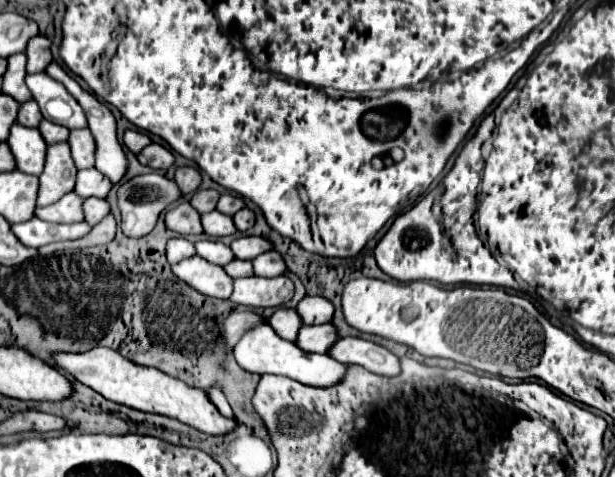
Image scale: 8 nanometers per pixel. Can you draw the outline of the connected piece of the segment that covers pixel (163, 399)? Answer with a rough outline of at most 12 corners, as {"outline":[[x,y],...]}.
{"outline":[[113,348],[57,354],[111,402],[229,434],[203,388],[139,366]]}

